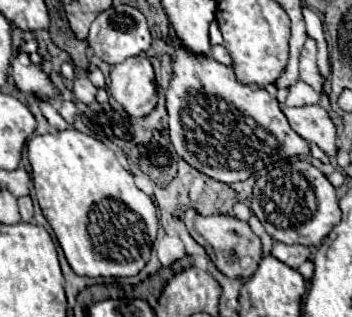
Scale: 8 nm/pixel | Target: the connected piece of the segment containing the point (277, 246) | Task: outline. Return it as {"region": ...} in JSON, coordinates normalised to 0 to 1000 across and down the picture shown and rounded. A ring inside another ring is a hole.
{"region":[[[778,767],[773,804],[778,804],[784,817],[795,817],[801,830],[824,836],[830,849],[847,849],[847,836],[881,811],[881,785],[864,779],[864,773],[807,773],[807,767]]]}

